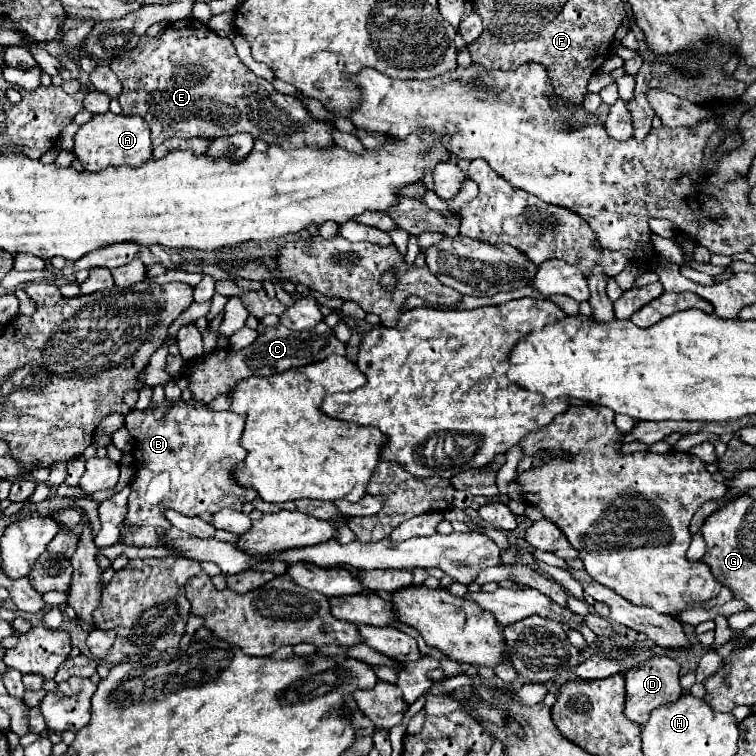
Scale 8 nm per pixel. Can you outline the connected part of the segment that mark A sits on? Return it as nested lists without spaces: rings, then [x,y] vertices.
[[[94,115],[88,123],[84,123],[76,137],[74,137],[74,153],[82,161],[84,169],[88,171],[102,171],[108,165],[132,165],[138,167],[144,163],[144,159],[152,159],[152,143],[150,143],[150,131],[144,119],[138,115]]]

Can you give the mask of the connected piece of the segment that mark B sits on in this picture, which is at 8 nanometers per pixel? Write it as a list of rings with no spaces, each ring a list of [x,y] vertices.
[[[194,399],[174,405],[164,401],[144,411],[130,411],[126,415],[126,429],[138,443],[134,447],[136,477],[130,483],[124,525],[136,525],[138,531],[122,535],[122,541],[136,547],[158,547],[162,541],[156,535],[156,527],[170,527],[162,515],[166,509],[198,515],[204,511],[216,513],[224,507],[240,511],[246,501],[254,501],[256,491],[240,487],[230,475],[234,463],[246,457],[246,451],[240,447],[244,423],[244,415],[232,411],[218,413]]]

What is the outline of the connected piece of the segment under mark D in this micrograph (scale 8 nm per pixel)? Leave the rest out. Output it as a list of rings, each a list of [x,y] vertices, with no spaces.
[[[650,657],[640,667],[630,669],[626,673],[626,711],[624,711],[626,717],[644,725],[652,709],[662,707],[664,703],[672,703],[674,699],[680,697],[680,693],[684,695],[678,671],[680,671],[678,663],[670,657]]]

